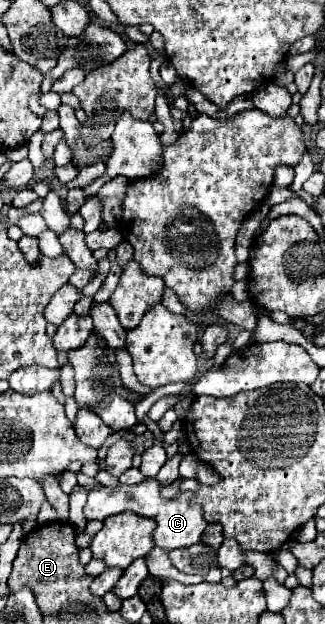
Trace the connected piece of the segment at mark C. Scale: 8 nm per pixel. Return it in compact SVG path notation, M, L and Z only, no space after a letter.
M147 479L139 485L119 485L115 489L101 487L101 489L89 491L89 499L85 505L85 517L87 517L87 521L93 521L93 519L105 521L111 515L117 515L123 511L133 511L133 513L137 513L141 517L149 517L157 523L157 527L153 531L153 539L155 539L155 545L165 551L199 543L199 537L207 525L205 525L205 519L201 519L201 509L197 509L197 505L189 505L189 491L181 493L173 499L163 499L159 491L161 491L161 483L155 479Z

